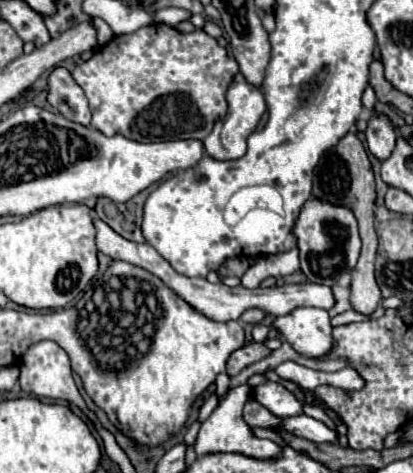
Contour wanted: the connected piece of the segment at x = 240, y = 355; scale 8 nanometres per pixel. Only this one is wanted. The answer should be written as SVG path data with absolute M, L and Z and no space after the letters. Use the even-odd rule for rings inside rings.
M251 340L251 342L247 342L245 346L237 348L237 350L229 356L229 360L227 360L227 374L229 374L229 376L237 376L243 368L247 368L249 364L253 364L253 362L257 362L257 360L269 356L269 354L271 354L271 350L269 350L265 344Z

